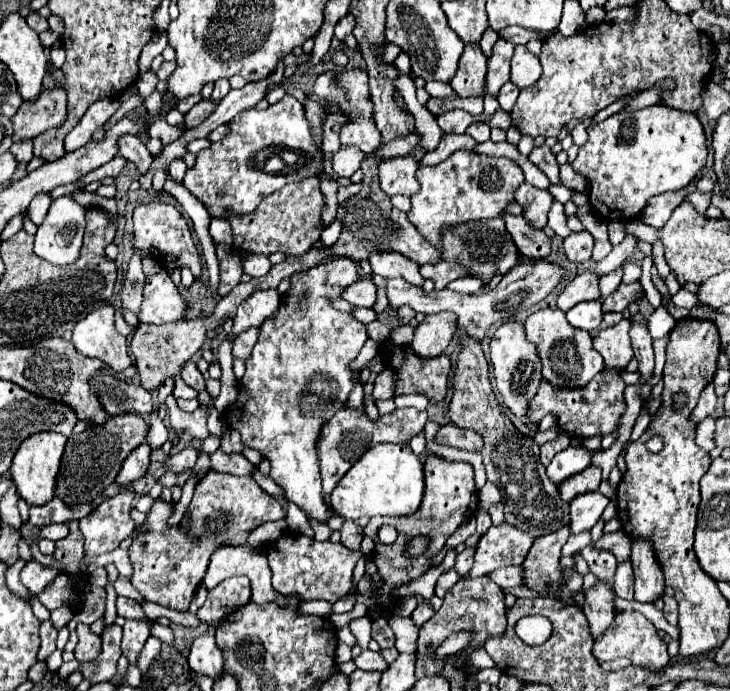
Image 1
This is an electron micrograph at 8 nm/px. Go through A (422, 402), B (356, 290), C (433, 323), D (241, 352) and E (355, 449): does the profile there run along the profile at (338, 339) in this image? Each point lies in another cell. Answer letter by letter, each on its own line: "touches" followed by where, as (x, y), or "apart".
A: apart
B: touches (348, 286)
C: apart
D: touches (254, 344)
E: touches (317, 449)

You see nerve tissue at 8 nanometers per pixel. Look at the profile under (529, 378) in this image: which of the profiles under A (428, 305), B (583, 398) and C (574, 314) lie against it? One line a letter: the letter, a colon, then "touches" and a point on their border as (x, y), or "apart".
A: touches (507, 319)
B: touches (527, 405)
C: apart

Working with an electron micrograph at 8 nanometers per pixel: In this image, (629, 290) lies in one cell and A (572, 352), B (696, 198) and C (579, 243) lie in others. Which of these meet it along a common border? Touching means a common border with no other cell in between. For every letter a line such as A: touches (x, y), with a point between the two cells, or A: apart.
A: apart
B: apart
C: apart

